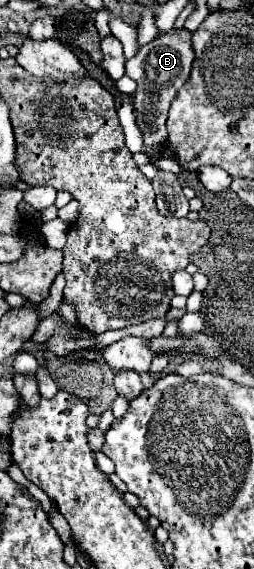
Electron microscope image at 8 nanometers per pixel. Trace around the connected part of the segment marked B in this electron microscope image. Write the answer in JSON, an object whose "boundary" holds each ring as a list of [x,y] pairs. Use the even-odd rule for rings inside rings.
{"boundary":[[[171,29],[167,33],[161,33],[151,43],[139,47],[137,55],[127,61],[127,75],[137,81],[139,91],[133,93],[133,107],[135,107],[135,121],[143,131],[145,139],[145,153],[151,157],[159,157],[161,145],[167,141],[167,111],[171,101],[175,99],[175,93],[187,83],[191,75],[191,65],[195,59],[195,51],[191,45],[191,31],[183,29]]]}

